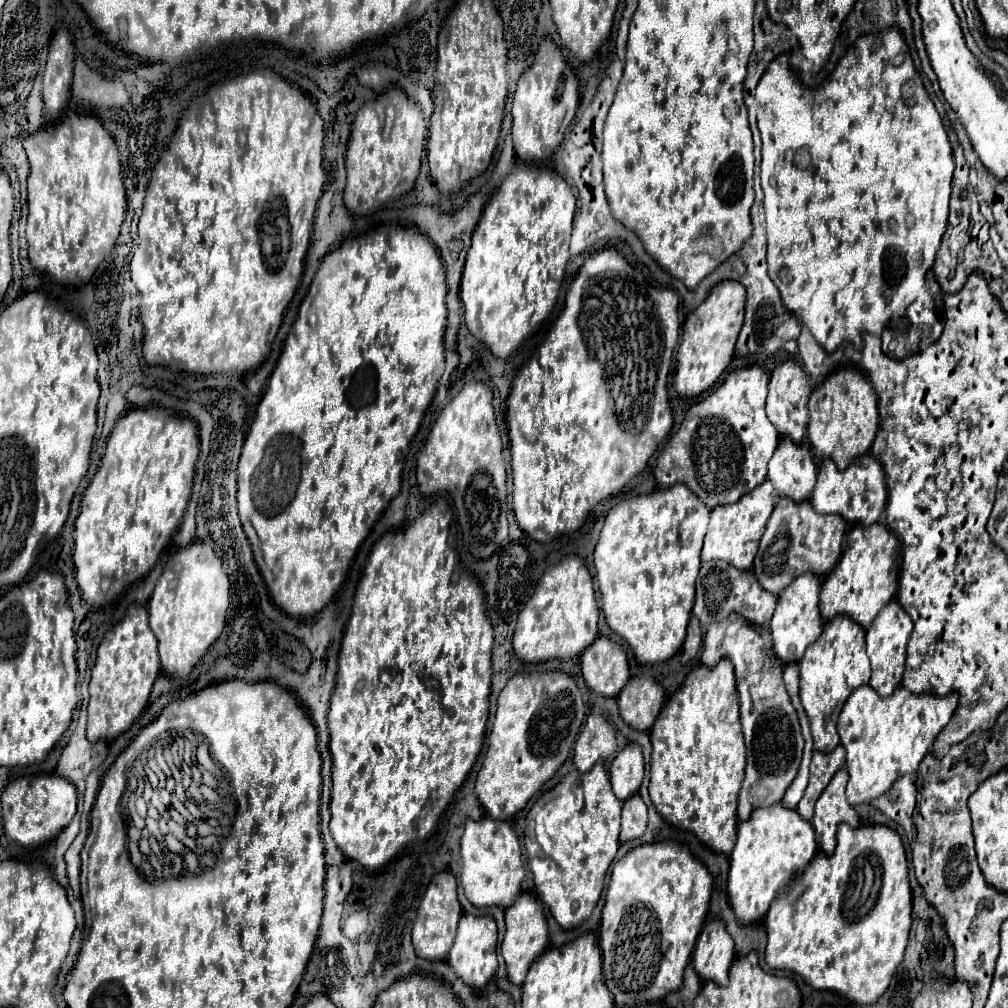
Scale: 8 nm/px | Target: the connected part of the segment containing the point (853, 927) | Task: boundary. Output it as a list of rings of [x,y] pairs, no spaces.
[[[840,825],[838,829],[838,843],[836,843],[836,851],[832,857],[818,853],[810,865],[804,869],[802,875],[798,875],[792,885],[786,889],[786,893],[780,893],[776,897],[776,901],[772,903],[764,925],[766,925],[766,933],[768,933],[768,945],[766,945],[766,963],[772,969],[790,969],[796,971],[808,985],[812,985],[814,989],[822,989],[822,991],[836,991],[844,997],[848,997],[850,1001],[858,1003],[858,1005],[872,1005],[876,1003],[886,989],[890,987],[890,981],[898,969],[898,965],[902,963],[904,957],[904,949],[908,943],[908,933],[910,933],[910,923],[912,923],[912,891],[910,891],[910,883],[908,883],[908,861],[906,861],[906,853],[904,853],[904,845],[902,839],[896,831],[892,831],[886,825],[862,825],[858,829],[852,829],[848,825]]]

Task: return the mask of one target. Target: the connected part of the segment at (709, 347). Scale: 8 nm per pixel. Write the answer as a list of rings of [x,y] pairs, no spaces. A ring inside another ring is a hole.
[[[720,281],[706,301],[686,317],[680,333],[680,345],[676,353],[678,365],[674,373],[674,387],[680,399],[698,397],[700,393],[712,389],[718,377],[726,371],[734,357],[734,345],[742,329],[744,303],[746,293],[738,281]]]

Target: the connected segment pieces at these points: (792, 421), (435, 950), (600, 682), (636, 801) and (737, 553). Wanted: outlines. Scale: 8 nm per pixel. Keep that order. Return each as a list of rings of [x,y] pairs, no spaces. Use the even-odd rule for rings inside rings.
[[[786,361],[774,369],[768,383],[766,413],[772,425],[778,429],[780,437],[790,439],[792,443],[800,443],[804,439],[808,423],[808,397],[810,397],[810,381],[796,361]]]
[[[442,871],[434,875],[434,879],[430,881],[416,913],[416,923],[412,929],[412,943],[414,943],[416,955],[430,961],[444,961],[454,943],[460,917],[462,917],[462,907],[456,897],[456,877],[450,871]]]
[[[598,637],[580,657],[586,685],[602,697],[618,697],[630,679],[626,653],[608,637]]]
[[[640,795],[630,797],[622,805],[622,829],[620,829],[620,843],[632,841],[642,837],[648,825],[648,811]]]
[[[766,479],[752,493],[746,493],[744,497],[740,497],[740,501],[712,509],[708,531],[706,531],[706,537],[704,537],[702,561],[720,559],[720,561],[726,561],[740,571],[752,569],[752,561],[754,561],[754,555],[758,551],[758,543],[764,535],[766,523],[768,523],[768,519],[774,511],[776,501],[778,501],[778,497],[772,493],[772,485]]]

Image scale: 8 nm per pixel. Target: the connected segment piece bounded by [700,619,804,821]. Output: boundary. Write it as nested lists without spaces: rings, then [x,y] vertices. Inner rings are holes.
[[[730,619],[728,627],[720,627],[720,631],[708,629],[704,637],[702,657],[700,657],[702,665],[710,669],[722,657],[730,659],[734,665],[736,687],[740,697],[740,721],[742,721],[742,731],[746,739],[746,749],[748,749],[746,777],[742,781],[740,799],[738,799],[740,821],[748,821],[752,811],[760,807],[770,807],[782,801],[786,789],[790,787],[790,783],[798,773],[802,749],[804,749],[804,739],[800,733],[796,709],[792,707],[782,681],[784,665],[772,649],[772,639],[768,635],[760,635],[758,631],[752,631],[752,627],[756,625],[748,623],[746,619]],[[712,631],[718,631],[718,635],[712,637]]]

